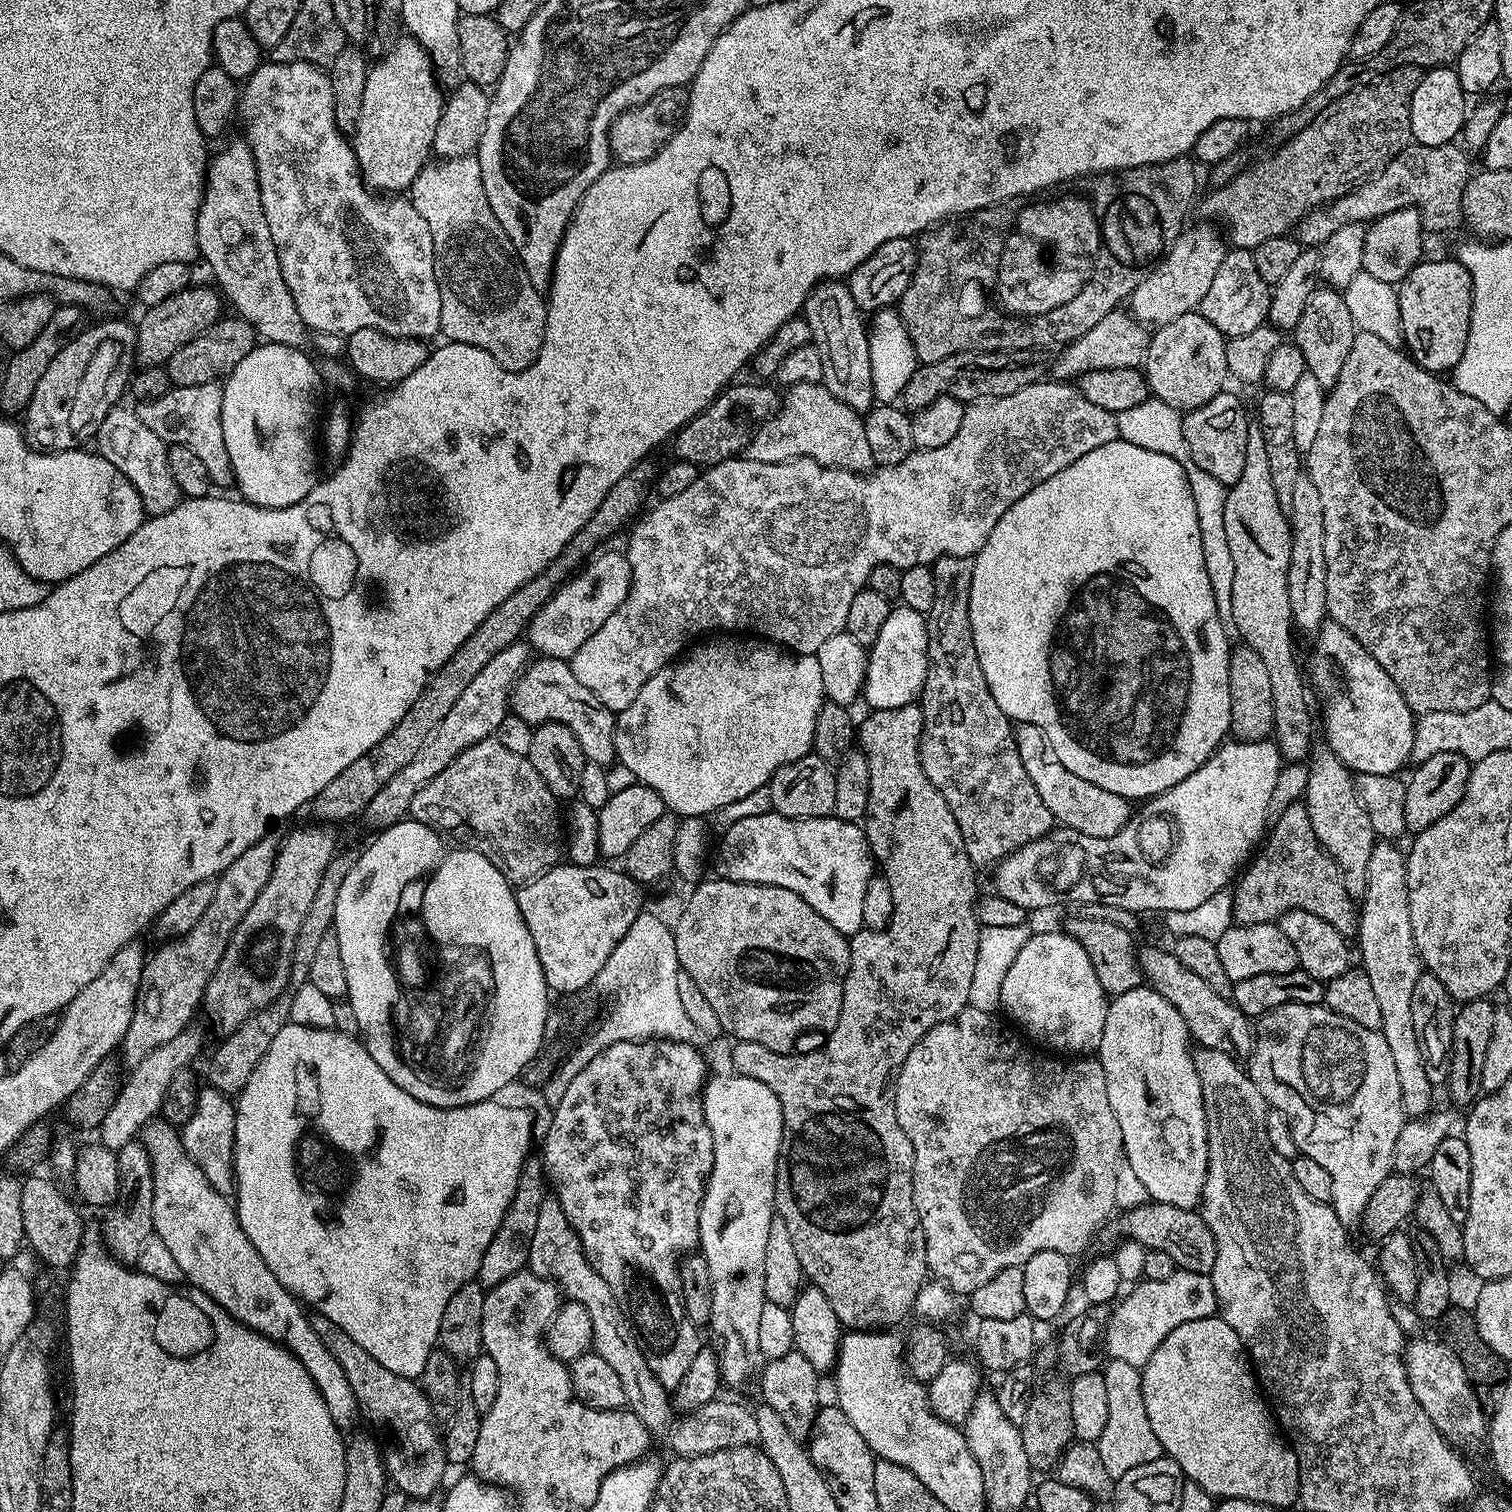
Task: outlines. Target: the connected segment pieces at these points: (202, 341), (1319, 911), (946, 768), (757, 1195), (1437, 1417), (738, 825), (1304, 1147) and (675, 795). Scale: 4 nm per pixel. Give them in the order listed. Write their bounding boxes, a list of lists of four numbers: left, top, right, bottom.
[[164,316,258,388],[1233,802,1358,938],[918,556,1054,866],[698,1074,784,1353],[1404,1339,1489,1449],[715,810,874,938],[1246,1003,1406,1229],[613,638,826,818]]

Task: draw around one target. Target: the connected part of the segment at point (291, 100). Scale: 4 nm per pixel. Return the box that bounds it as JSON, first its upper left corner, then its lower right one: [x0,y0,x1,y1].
[238,62,442,342]

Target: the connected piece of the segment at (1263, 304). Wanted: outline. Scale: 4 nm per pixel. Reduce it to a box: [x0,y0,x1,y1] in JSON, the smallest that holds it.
[1199,248,1270,338]

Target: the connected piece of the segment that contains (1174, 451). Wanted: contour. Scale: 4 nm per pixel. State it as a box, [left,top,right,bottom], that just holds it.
[1115,398,1234,626]

